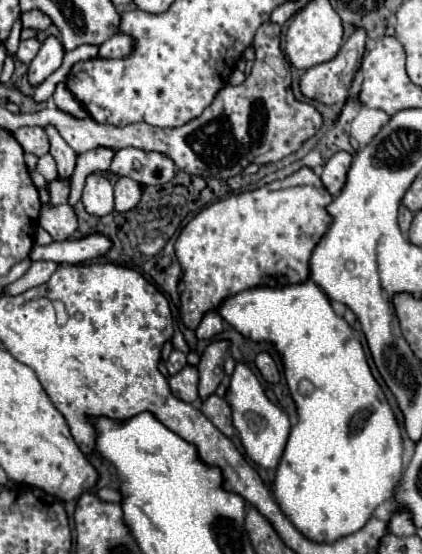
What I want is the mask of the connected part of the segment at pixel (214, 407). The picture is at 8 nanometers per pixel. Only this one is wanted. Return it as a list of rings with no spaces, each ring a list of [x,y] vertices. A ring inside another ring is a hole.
[[[212,395],[208,397],[200,411],[216,425],[218,431],[222,431],[226,437],[232,437],[234,435],[234,425],[232,425],[232,413],[230,413],[230,407],[226,403],[226,399],[218,397],[218,395]]]

